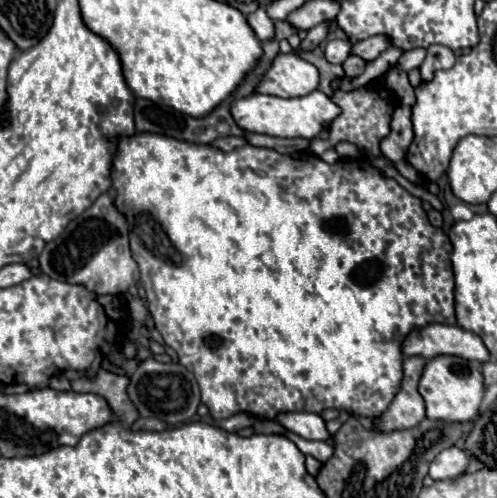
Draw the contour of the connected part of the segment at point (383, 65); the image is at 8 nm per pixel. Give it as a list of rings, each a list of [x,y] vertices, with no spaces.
[[[390,47],[388,51],[384,51],[384,55],[376,57],[376,59],[370,61],[370,63],[366,63],[366,69],[364,69],[362,75],[358,75],[358,77],[354,77],[354,79],[344,77],[340,89],[348,91],[348,89],[354,89],[354,87],[360,87],[360,85],[368,85],[370,79],[376,79],[376,77],[380,77],[382,73],[390,71],[390,69],[396,65],[396,61],[400,59],[402,53],[404,53],[404,51],[402,51],[400,47]]]

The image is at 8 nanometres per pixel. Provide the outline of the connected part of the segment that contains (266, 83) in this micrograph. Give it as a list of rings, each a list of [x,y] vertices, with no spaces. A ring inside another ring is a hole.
[[[278,53],[256,91],[276,97],[304,97],[318,87],[318,81],[318,69],[312,63],[294,53]]]

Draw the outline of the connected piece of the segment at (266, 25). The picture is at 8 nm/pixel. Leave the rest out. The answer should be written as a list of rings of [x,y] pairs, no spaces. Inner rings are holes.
[[[260,7],[252,15],[248,15],[248,23],[260,41],[270,41],[274,37],[274,21],[268,17],[266,9]]]

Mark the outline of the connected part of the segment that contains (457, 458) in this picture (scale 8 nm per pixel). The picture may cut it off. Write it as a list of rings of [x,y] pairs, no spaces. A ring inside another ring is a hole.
[[[448,447],[440,455],[436,455],[436,459],[430,463],[428,475],[434,481],[456,479],[456,477],[460,477],[464,473],[466,465],[468,465],[468,455],[464,455],[464,449]]]

